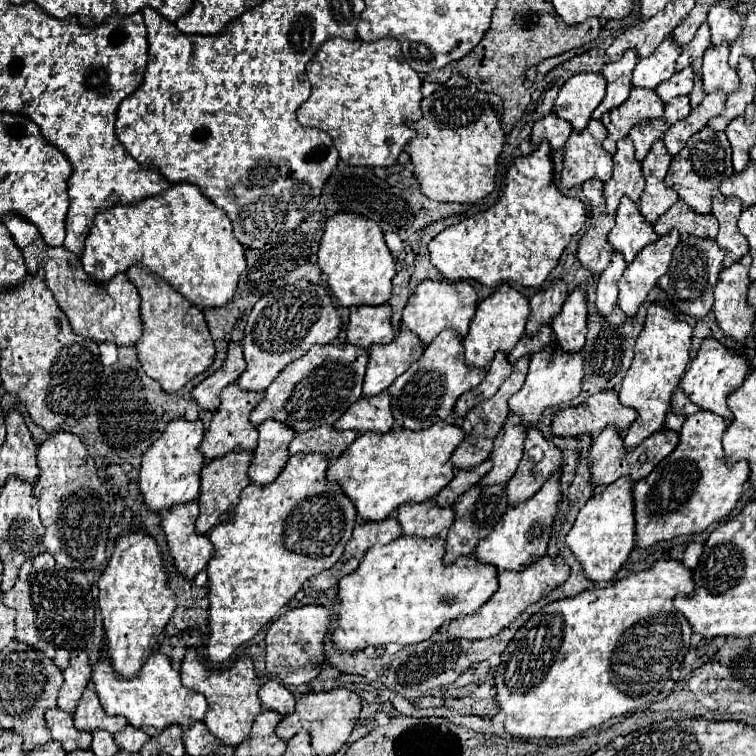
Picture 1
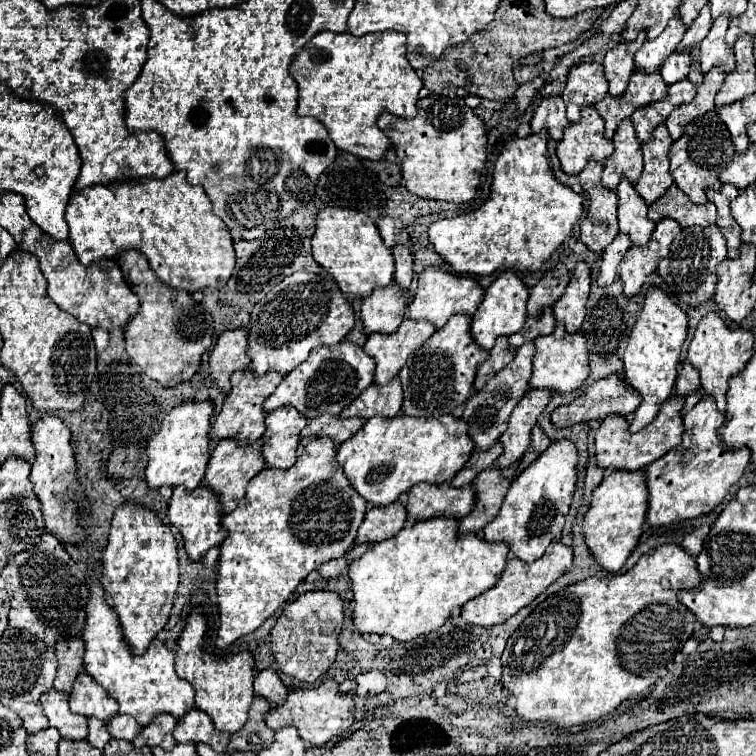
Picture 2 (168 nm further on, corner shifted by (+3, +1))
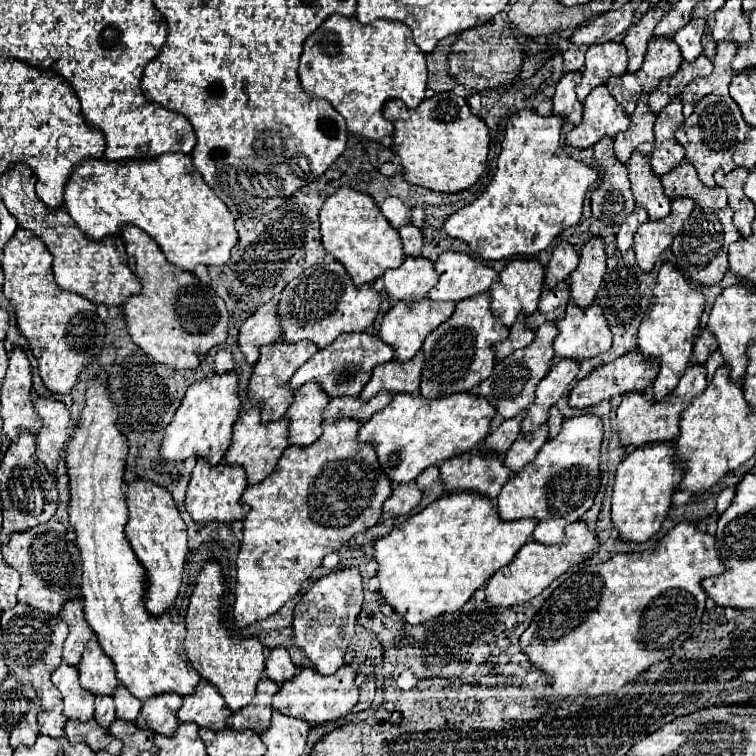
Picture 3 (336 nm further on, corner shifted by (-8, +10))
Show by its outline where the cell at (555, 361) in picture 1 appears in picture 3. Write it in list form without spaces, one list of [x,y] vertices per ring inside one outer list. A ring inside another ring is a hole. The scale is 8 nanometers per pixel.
[[[569,303],[565,317],[555,321],[555,325],[559,329],[555,339],[555,361],[583,361],[605,353],[611,347],[613,335],[599,303],[591,303],[585,309]]]

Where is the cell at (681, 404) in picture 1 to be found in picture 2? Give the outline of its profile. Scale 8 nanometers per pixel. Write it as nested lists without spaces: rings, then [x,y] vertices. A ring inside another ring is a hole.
[[[684,362],[680,376],[676,380],[676,386],[674,386],[674,394],[676,396],[688,396],[688,394],[696,392],[698,388],[700,388],[700,380],[698,380],[696,370],[692,370],[692,366],[688,366],[688,362]]]

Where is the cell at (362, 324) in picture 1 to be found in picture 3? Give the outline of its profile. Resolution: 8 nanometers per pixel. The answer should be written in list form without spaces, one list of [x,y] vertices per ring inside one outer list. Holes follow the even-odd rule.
[[[405,257],[403,265],[397,269],[387,269],[385,275],[385,291],[389,299],[405,299],[419,301],[429,295],[433,285],[437,283],[437,273],[429,259],[421,257]]]

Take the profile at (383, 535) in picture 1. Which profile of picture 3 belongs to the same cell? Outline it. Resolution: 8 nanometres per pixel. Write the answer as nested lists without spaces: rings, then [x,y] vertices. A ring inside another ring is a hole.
[[[415,481],[395,485],[391,497],[383,505],[383,517],[381,519],[391,519],[391,517],[405,515],[405,513],[413,511],[419,505],[419,501],[421,501],[421,491],[417,489]]]

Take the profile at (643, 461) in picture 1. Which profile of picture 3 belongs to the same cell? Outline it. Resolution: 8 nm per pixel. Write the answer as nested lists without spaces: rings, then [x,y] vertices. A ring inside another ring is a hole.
[[[691,363],[679,385],[675,387],[675,391],[671,395],[667,395],[663,401],[655,401],[655,399],[647,399],[643,393],[627,393],[623,395],[623,401],[617,409],[617,425],[619,425],[619,437],[621,443],[631,447],[639,447],[639,445],[649,445],[649,443],[659,443],[659,441],[675,441],[679,435],[679,413],[691,403],[693,397],[701,395],[707,387],[707,369],[705,365],[699,363]]]

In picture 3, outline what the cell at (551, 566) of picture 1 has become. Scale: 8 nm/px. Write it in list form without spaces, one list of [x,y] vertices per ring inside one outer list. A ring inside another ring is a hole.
[[[571,523],[567,527],[567,543],[565,545],[543,545],[537,541],[525,543],[519,553],[513,557],[513,561],[509,565],[505,565],[503,569],[499,569],[489,583],[485,585],[485,593],[487,593],[487,603],[491,605],[517,605],[517,603],[525,603],[529,599],[533,599],[535,595],[539,595],[545,587],[549,587],[559,575],[563,575],[565,571],[569,571],[573,565],[589,559],[597,547],[599,547],[599,539],[597,535],[583,523]]]

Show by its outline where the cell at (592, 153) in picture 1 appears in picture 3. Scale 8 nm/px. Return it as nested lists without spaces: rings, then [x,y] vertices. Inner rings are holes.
[[[605,85],[595,87],[583,103],[583,121],[565,137],[567,145],[577,149],[593,147],[601,137],[615,137],[629,127],[625,109],[611,97]]]

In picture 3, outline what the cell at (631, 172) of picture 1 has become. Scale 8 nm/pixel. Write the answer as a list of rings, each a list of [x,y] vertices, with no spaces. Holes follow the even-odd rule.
[[[641,93],[635,111],[631,113],[631,125],[627,131],[615,135],[615,157],[627,161],[633,151],[643,151],[651,155],[653,149],[653,123],[655,113],[649,109],[649,93]]]

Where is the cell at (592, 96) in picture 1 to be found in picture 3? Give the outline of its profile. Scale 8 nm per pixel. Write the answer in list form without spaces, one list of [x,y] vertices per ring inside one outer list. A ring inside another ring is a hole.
[[[607,41],[603,45],[591,45],[585,53],[585,69],[581,85],[577,87],[579,101],[597,87],[605,85],[611,75],[623,75],[627,71],[627,49],[623,43]]]

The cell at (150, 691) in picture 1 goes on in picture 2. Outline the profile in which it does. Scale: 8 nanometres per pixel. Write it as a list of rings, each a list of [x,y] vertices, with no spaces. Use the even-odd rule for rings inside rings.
[[[96,570],[96,578],[90,584],[90,602],[88,602],[88,620],[84,626],[84,668],[88,674],[114,698],[120,706],[120,714],[128,714],[136,718],[136,722],[144,728],[160,714],[172,714],[180,720],[188,710],[194,708],[194,688],[176,676],[174,672],[174,652],[164,646],[158,638],[152,640],[150,648],[142,656],[132,656],[126,642],[116,636],[120,630],[116,614],[104,600],[104,590],[100,586],[100,572]]]

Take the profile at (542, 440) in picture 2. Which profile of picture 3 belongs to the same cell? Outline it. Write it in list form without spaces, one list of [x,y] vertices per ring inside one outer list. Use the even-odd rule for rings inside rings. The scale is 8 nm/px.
[[[551,407],[549,421],[547,421],[547,425],[549,425],[549,437],[555,437],[555,435],[559,433],[561,423],[563,423],[563,415],[561,415],[561,411],[559,411],[557,407]]]

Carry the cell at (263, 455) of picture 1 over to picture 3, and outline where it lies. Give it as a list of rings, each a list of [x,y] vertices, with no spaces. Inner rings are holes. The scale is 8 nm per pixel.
[[[315,381],[305,383],[295,391],[295,403],[289,407],[289,445],[307,447],[317,441],[323,433],[323,409],[329,403],[329,395],[323,393],[323,387]]]

